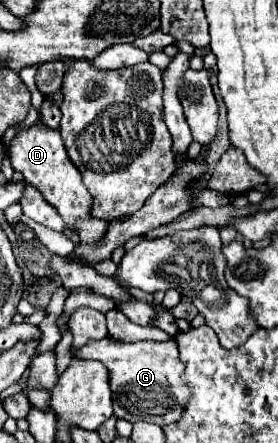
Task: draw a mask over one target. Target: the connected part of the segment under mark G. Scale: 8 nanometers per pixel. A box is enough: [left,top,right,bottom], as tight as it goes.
[76,338,190,426]

